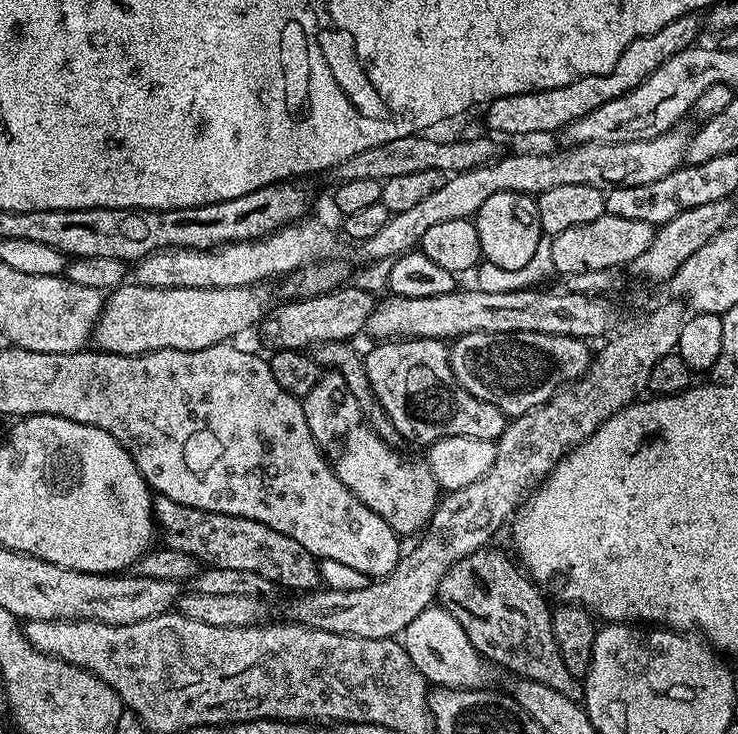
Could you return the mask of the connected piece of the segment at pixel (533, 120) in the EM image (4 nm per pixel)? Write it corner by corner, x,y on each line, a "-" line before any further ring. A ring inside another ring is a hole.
691,12
682,18
674,18
662,30
649,36
634,38
626,50
614,62
614,70
606,74
594,74
586,78
578,78
566,86
554,86
554,90
538,90
526,94
510,94
497,100
491,100
486,106
488,112
487,131
492,134
501,132
504,136
540,136
543,132
559,133
561,128
570,126
570,122
578,122
585,114
598,110
598,106
606,106
606,102
614,102
622,98
630,90
642,86
658,66
670,62
674,54
693,47
702,32
702,20
697,13

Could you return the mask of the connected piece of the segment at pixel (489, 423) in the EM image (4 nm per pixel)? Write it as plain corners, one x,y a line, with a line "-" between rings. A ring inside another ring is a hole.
393,338
375,346
377,348
370,349
363,357
366,375
370,378
378,402
385,408
386,414
405,441
413,440
416,444
429,446
447,436
469,435
470,438
495,441
503,434
504,428
510,421
509,417
505,416
497,406
474,397
458,383
454,370
451,369
449,345
445,341

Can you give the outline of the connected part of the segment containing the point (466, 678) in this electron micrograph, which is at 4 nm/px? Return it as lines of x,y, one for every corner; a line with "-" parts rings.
441,606
422,610
402,634
402,643
410,662
429,685
451,689
487,689
492,684
493,665
471,645
458,619

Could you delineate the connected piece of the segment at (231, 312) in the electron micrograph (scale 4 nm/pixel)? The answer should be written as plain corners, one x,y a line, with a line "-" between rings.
126,282
113,289
93,332
99,351
140,356
158,349
202,350
223,344
248,328
252,329
268,312
271,302
262,286
198,288
144,287

